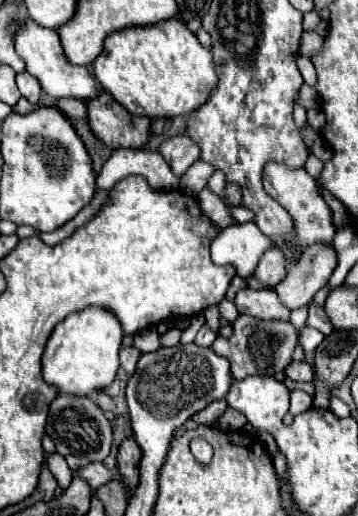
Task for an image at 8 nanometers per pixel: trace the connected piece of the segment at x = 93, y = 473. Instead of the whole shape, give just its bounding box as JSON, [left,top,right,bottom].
[72,462,116,490]

